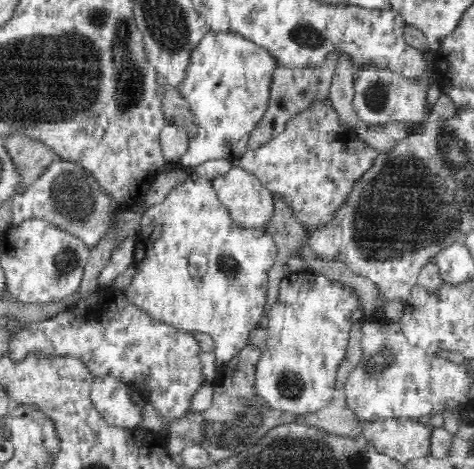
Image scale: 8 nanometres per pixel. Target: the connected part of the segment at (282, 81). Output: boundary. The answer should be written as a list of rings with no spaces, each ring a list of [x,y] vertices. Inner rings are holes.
[[[334,48],[334,52],[330,52],[328,56],[324,57],[322,64],[316,65],[314,68],[277,67],[272,74],[267,109],[264,111],[264,116],[256,124],[256,128],[250,132],[247,150],[254,150],[262,146],[276,134],[282,132],[286,128],[286,122],[294,116],[295,112],[306,108],[315,97],[321,98],[321,100],[329,98],[331,83],[338,62],[339,50]]]

